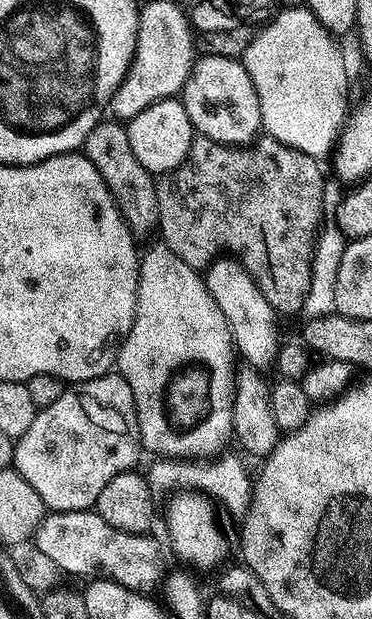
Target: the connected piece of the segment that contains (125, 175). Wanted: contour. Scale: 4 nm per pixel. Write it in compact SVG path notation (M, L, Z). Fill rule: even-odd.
M103 121L95 125L92 133L82 142L81 150L96 165L96 173L104 177L124 221L135 236L155 234L158 231L158 188L155 176L151 175L140 161L136 161L136 153L132 153L132 145L128 145L128 133L125 126L118 121Z

